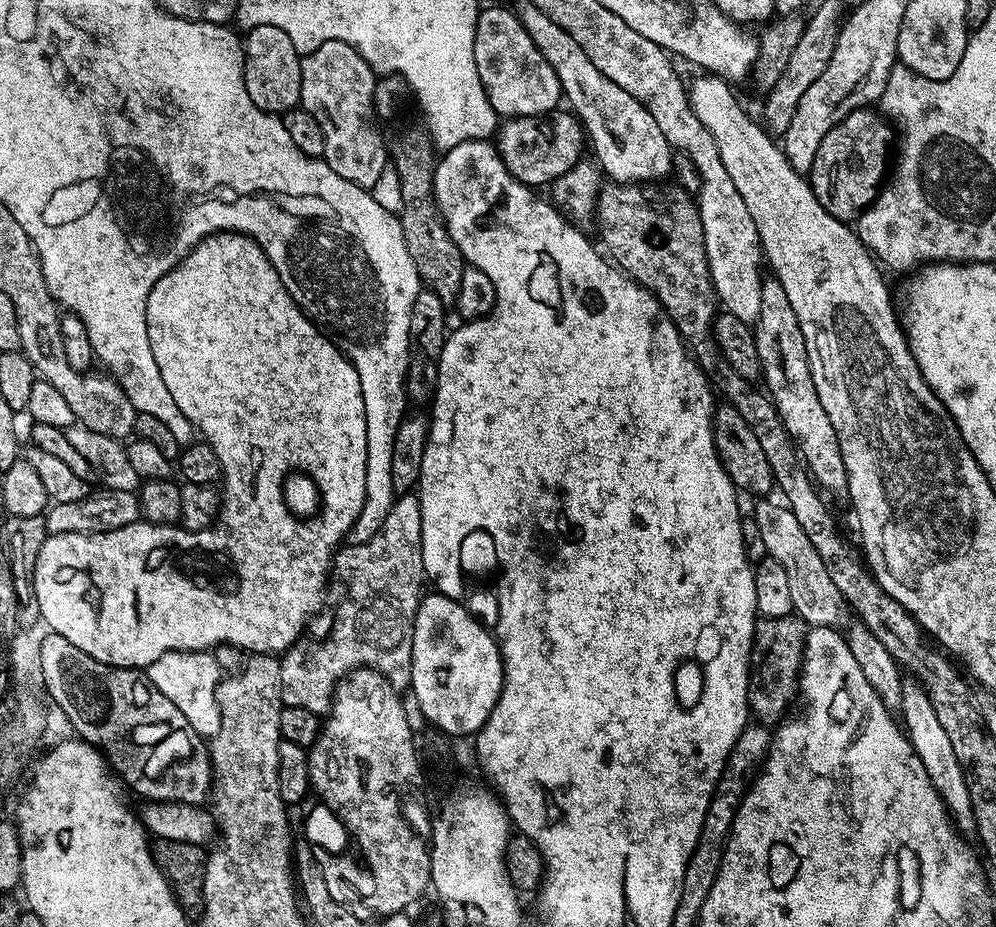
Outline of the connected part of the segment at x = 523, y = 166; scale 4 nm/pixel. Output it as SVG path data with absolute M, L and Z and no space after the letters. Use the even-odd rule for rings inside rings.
M563 110L553 111L548 121L547 115L543 116L514 116L505 119L499 125L498 131L494 136L496 153L502 158L502 162L506 166L506 170L518 182L529 186L537 186L536 184L551 185L562 174L566 174L566 170L570 170L576 163L579 163L582 158L580 151L586 148L586 133L579 120L571 111Z

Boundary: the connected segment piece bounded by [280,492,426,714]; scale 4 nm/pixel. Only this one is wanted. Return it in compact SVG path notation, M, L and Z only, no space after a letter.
M401 493L392 504L390 513L369 542L362 546L348 544L341 547L334 557L338 573L352 572L356 587L356 600L344 600L336 608L332 629L321 644L305 639L283 653L280 660L280 698L284 704L302 706L324 714L332 707L332 696L340 679L356 668L374 668L382 673L397 690L404 690L412 683L412 647L414 646L414 618L422 599L420 583L426 580L422 566L422 516L420 499L415 493Z

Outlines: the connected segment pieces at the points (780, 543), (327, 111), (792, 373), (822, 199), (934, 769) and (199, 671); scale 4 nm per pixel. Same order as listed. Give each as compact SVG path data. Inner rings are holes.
M768 498L759 499L755 503L757 505L752 512L752 518L758 523L767 555L786 566L793 613L799 616L805 625L813 628L836 628L840 623L843 625L844 612L846 613L844 599L838 586L834 586L834 581L830 579L830 574L826 574L826 566L822 563L818 550L814 550L814 542L803 532L791 508L783 503L780 505L770 501Z
M337 40L322 42L318 50L301 59L300 69L302 90L299 107L308 111L318 126L322 126L323 160L334 174L342 174L342 178L371 190L390 160L375 110L376 73L354 46Z
M764 280L762 306L754 322L754 331L758 342L762 384L765 384L763 387L791 434L804 467L825 493L833 492L843 497L848 490L848 471L842 462L842 450L834 434L834 425L830 423L830 414L826 414L822 398L818 398L818 390L814 386L806 342L798 326L798 314L794 314L794 306L790 306L790 298L786 298L786 290L782 290L780 280Z
M865 106L846 114L846 118L842 118L826 138L822 138L818 154L814 154L814 166L806 174L806 179L820 205L834 214L834 218L855 222L876 201L886 180L884 167L890 164L888 139L891 136L893 139L889 121L875 107Z
M914 678L905 679L901 683L901 688L902 706L898 712L902 717L903 731L914 746L918 758L926 766L926 772L930 774L934 790L938 790L942 802L948 807L948 815L952 817L955 827L961 833L971 833L976 827L976 819L972 813L970 790L966 786L964 771L957 756L954 755L954 745L950 742L946 729L938 723L938 714L934 714L934 706L930 703L927 690Z
M211 651L162 654L162 658L148 665L146 675L155 691L166 694L166 698L170 698L170 702L174 702L174 706L186 714L186 722L194 726L198 735L211 738L218 734L220 711L216 691L222 679L222 671Z

